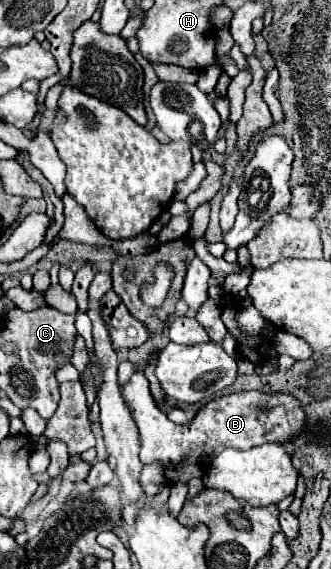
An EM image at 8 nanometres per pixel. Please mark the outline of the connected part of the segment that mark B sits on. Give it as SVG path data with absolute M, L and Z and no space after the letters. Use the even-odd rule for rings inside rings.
M143 371L133 373L133 377L121 387L121 397L127 403L139 431L141 461L143 463L161 461L165 465L169 485L175 483L177 479L187 483L193 477L201 477L211 459L219 455L219 451L223 451L225 447L249 449L263 443L283 443L293 435L297 435L297 431L301 431L305 423L305 413L295 397L285 393L267 395L267 393L243 391L219 397L207 403L191 423L175 425L155 405L155 399L149 391L149 381L143 375ZM183 455L189 455L189 459L183 461Z

